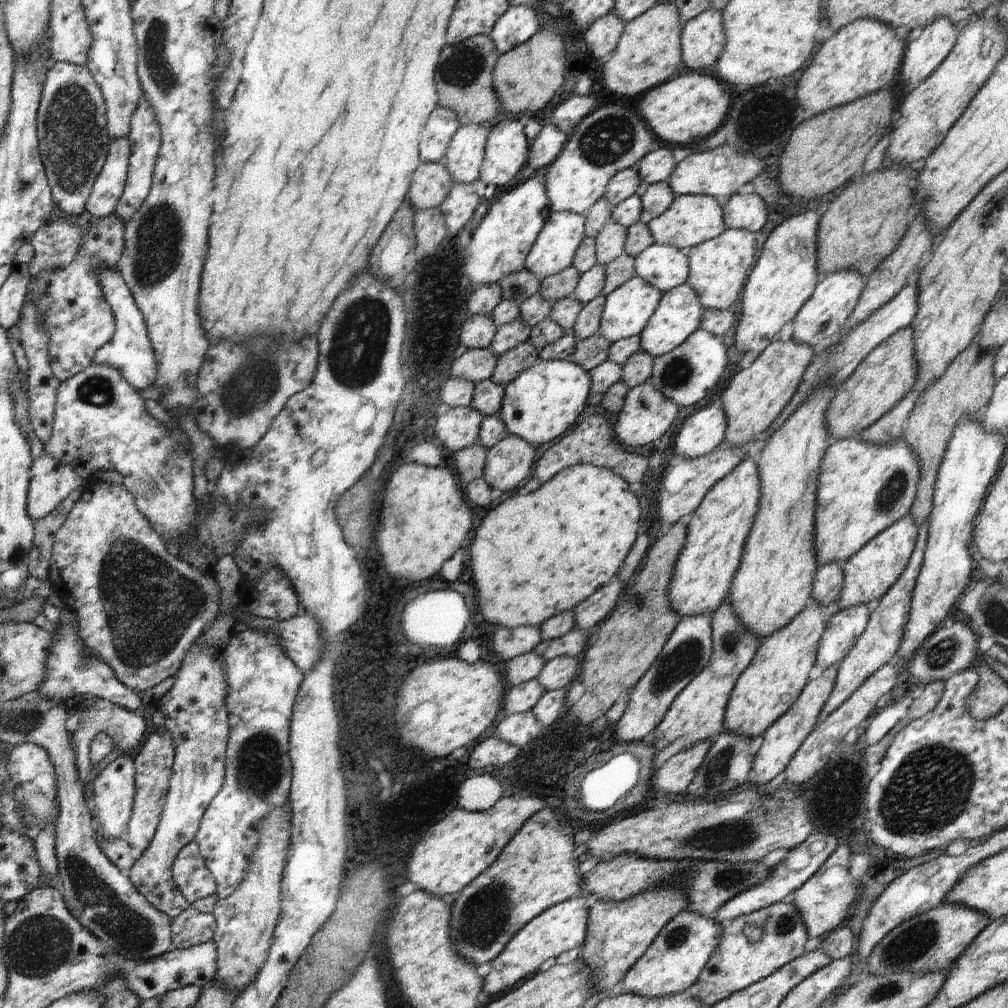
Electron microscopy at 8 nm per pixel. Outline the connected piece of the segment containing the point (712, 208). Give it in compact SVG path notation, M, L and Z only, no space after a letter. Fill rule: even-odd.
M677 195L674 202L658 218L652 219L647 227L654 243L668 245L687 251L693 246L720 236L727 226L724 222L723 208L710 195Z

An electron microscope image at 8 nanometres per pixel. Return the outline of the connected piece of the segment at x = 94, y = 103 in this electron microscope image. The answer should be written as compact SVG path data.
M55 61L44 76L41 99L37 110L37 137L41 159L51 188L53 201L66 214L85 218L85 204L95 180L103 169L108 145L112 142L107 131L105 100L92 73L83 66L66 61Z

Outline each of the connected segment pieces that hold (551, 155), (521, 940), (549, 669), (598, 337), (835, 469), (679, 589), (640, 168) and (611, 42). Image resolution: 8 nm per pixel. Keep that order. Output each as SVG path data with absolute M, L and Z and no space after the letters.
M552 123L542 127L536 140L531 144L526 165L534 168L538 174L558 158L567 140L568 135L558 130Z
M579 897L548 907L544 912L536 915L528 924L519 930L504 950L490 961L491 971L483 978L484 992L498 994L506 988L512 988L516 982L524 980L526 976L538 972L538 967L548 958L556 958L562 952L572 948L581 948L586 936L588 909L586 898Z
M556 657L545 662L535 678L544 691L564 689L576 677L577 657Z
M598 332L590 338L577 341L575 349L567 360L590 372L607 360L611 342Z
M904 438L895 439L888 445L878 446L852 439L837 440L824 453L819 468L814 540L818 566L836 561L844 564L877 534L909 514L919 483L920 465L917 456Z
M750 456L720 479L705 495L687 524L684 546L680 549L668 583L671 609L680 618L713 613L729 596L729 588L740 564L744 541L752 528L760 500L757 465Z
M663 144L652 153L641 158L634 166L640 181L636 194L640 197L645 193L646 186L664 182L677 165L674 161L674 147Z
M613 10L595 20L584 34L584 42L594 58L604 58L616 48L620 35L624 32L625 22Z

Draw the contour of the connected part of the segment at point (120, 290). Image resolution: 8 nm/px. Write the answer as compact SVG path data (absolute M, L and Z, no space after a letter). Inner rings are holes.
M100 269L95 277L102 287L106 302L111 306L115 318L115 333L113 340L107 342L100 350L96 351L93 362L97 365L108 365L118 369L122 376L137 391L152 385L157 377L157 364L151 340L145 325L145 320L140 309L136 306L134 297L126 282L116 269Z

